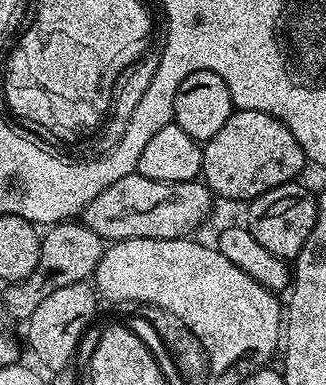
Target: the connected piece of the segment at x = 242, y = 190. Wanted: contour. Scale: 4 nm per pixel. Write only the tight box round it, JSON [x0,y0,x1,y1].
[200,110,307,199]

